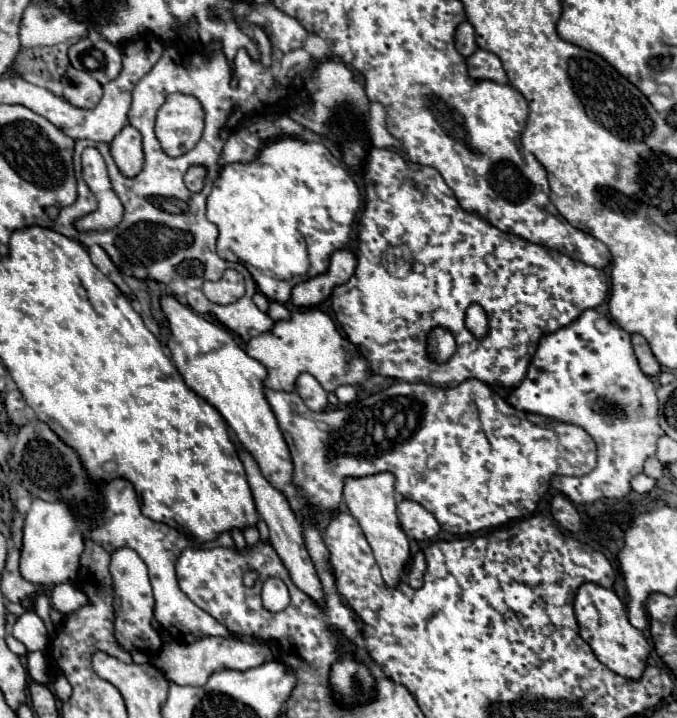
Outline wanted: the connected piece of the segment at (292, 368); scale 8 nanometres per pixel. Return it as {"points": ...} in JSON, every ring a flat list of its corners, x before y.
{"points":[[318,308,294,310,292,320,280,320,274,324,272,330,268,330,260,336,254,336,246,344,246,352,266,366,268,376,264,380,264,386,272,388,272,390,292,392,296,378,302,372,312,374,322,384,322,388,328,392,334,392,342,384,356,386,356,384,364,384,374,378,374,374,368,370,368,366,360,364,364,360,358,358,360,354,358,354,356,346,352,346,338,332,334,320]]}

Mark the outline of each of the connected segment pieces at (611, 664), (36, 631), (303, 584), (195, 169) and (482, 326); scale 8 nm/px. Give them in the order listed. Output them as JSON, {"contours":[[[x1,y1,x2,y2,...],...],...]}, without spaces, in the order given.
{"contours":[[[590,582,582,584,576,592,574,614,580,624,580,636,588,642,588,646,604,666,608,666,610,670,614,670,624,678,638,680,642,676,650,646,644,634,628,622,628,612,614,590,608,590]],[[24,612,12,626,12,636,18,638,28,652,44,650,48,644,48,630,36,612]],[[240,450,240,460,242,460,242,464,244,464,244,468,246,468,246,474,248,474,248,484,250,484,252,494,254,494,256,510,258,510,260,518,268,524,272,548,278,552,280,560,284,562,286,570,290,572,292,582,294,582,304,594,308,594,308,596,316,602,316,606,324,608,324,606,326,606,324,590,322,590,322,586,320,586,320,578,318,578,318,574,316,574,316,566,314,566,314,562,312,562,312,558,310,558,310,554,308,554,308,550,306,550,306,544,304,544,304,538,302,538,302,526,300,526,300,522,296,520,294,512,290,510,288,500,284,498,284,494,282,494,280,490,276,490,276,488,260,474,258,464,254,462,254,458,252,458,248,452]],[[192,166,188,168,188,172,184,174,184,182,186,182,186,188,192,193,198,193,204,186,204,176,206,176,206,168,202,166]],[[472,304,466,310,466,328,476,334,476,338,484,338,484,334,488,334,488,318,486,312,482,310,482,306]]]}

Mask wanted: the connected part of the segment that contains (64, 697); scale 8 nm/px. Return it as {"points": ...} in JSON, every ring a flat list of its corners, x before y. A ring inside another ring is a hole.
{"points":[[58,676,54,680,54,694,60,698,60,702,68,702,68,698,72,694,72,688,70,688,70,684,68,684,68,680,64,676]]}

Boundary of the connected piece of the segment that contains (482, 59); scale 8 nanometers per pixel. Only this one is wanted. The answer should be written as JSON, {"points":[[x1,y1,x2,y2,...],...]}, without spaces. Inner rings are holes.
{"points":[[478,48,470,58,468,58,468,74,472,78,480,80,492,80,498,84,508,84,508,76,502,68,502,62,496,54]]}

